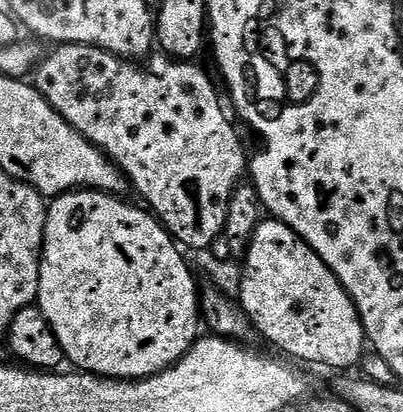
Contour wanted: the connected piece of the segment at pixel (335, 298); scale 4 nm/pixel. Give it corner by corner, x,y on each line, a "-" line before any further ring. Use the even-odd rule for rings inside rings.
274,219
260,221
247,245
241,268
242,281
237,301
251,320
256,334
260,333
265,340
272,341
281,352
296,357
291,358
296,362
308,361
311,365
347,369
343,371
354,370
360,364
369,342
353,299
337,279
335,272
287,224

